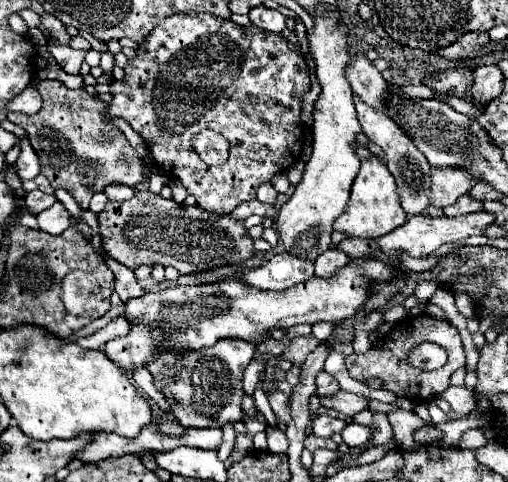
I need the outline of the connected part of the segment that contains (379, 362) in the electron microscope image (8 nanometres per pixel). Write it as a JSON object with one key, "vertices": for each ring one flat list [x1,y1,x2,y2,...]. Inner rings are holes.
{"vertices":[[418,314,418,316,410,316,406,320,402,320,400,324,394,324,394,328,382,338,382,342,374,348,370,348,366,354,350,354,346,356,346,368,350,372,352,378,356,380,364,380,364,378,382,378,384,380,384,388,398,394,398,396,408,396,414,402,426,402,430,398,434,398,434,394,440,394,442,390,446,390,450,386,450,376,452,372,456,372,458,368,466,366,466,356,462,350,462,340,458,330,446,322,446,320,438,320,430,314],[420,342,436,342,440,344,446,352,448,352,448,362,432,372,422,372,420,368,414,368,412,364,408,364,408,352,412,348,416,348]]}

